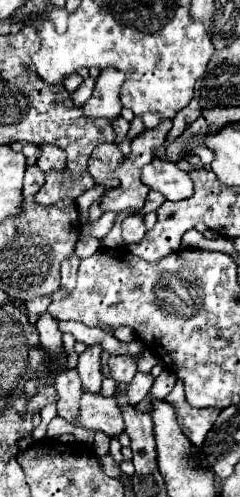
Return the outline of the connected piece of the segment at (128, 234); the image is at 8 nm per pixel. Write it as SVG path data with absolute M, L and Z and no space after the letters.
M131 215L127 219L121 221L121 231L123 231L123 243L129 245L129 243L137 243L147 231L145 231L145 225L143 225L143 219L137 217L137 215Z

